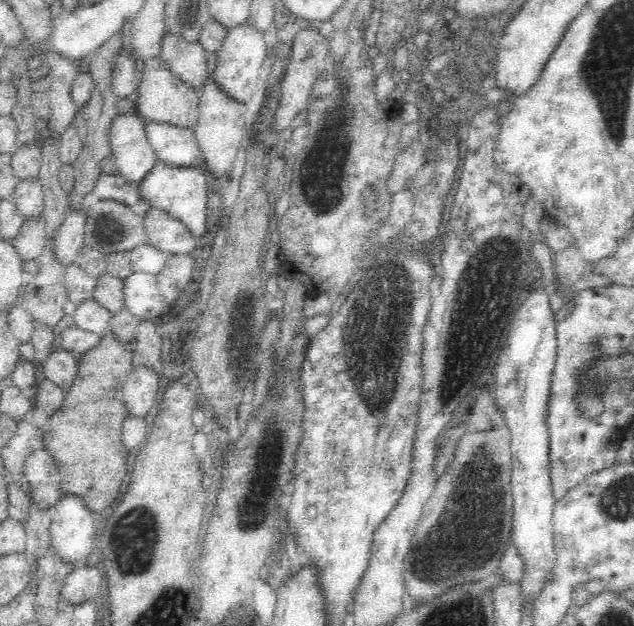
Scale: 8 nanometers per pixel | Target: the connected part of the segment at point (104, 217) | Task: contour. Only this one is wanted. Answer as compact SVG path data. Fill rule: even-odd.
M98 201L89 209L84 245L105 255L131 251L147 243L144 218L115 201Z

